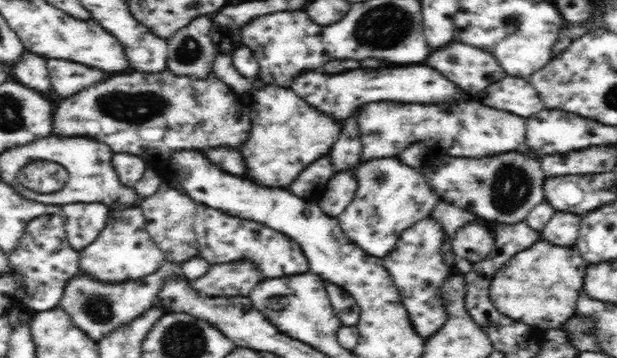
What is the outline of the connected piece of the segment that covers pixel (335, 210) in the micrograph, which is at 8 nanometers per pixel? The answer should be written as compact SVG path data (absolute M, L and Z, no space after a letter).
M356 168L336 173L322 194L315 199L327 216L337 218L351 204L358 186L354 170Z

